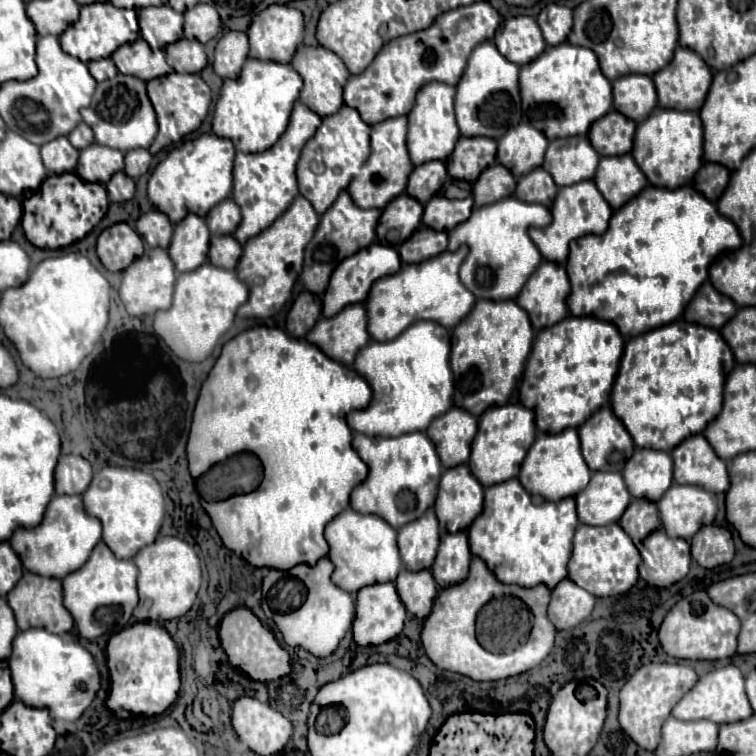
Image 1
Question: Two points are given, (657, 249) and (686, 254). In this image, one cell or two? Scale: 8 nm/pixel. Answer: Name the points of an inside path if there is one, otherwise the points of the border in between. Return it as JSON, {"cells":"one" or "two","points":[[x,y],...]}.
{"cells":"one","points":[[671,254]]}

